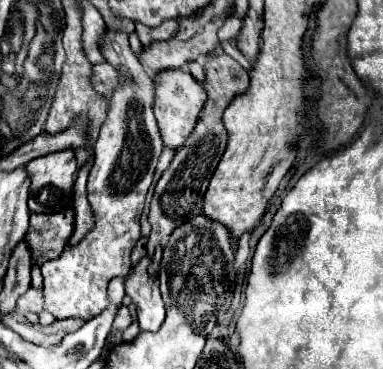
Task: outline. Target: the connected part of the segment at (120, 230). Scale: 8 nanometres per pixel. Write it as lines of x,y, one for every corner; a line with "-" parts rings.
106,30
102,52
112,66
126,66
132,82
110,94
110,112
94,144
96,160
88,176
88,202
92,204
96,224
80,244
66,246
58,258
42,264
44,294
42,290
30,286
28,292
24,292
24,296
20,296
20,300
16,302
16,310
22,314
40,314
42,310
48,310
58,320
72,316
90,320
98,316
108,304
108,282
114,276
128,274
132,268
130,252
140,240
140,216
144,208
144,198
152,184
154,168
164,144
152,112
154,82
132,54
128,46
128,36
122,32

